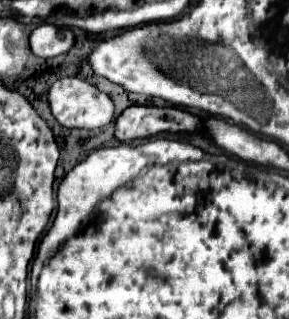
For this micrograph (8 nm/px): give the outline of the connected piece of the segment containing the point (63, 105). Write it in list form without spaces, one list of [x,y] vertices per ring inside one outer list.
[[[64,77],[52,83],[52,87],[48,89],[48,103],[56,121],[68,129],[98,129],[108,125],[114,117],[114,103],[110,101],[110,97],[78,77]]]

